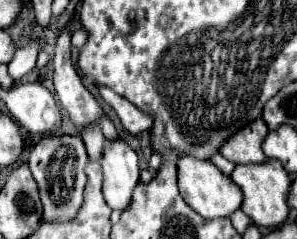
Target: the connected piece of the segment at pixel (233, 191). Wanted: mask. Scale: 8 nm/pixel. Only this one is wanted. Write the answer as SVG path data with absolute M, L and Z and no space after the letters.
M180 157L178 159L178 189L182 199L202 217L216 219L216 217L228 217L240 207L240 189L236 183L232 183L230 177L226 177L216 165L210 161L194 159L194 157Z

